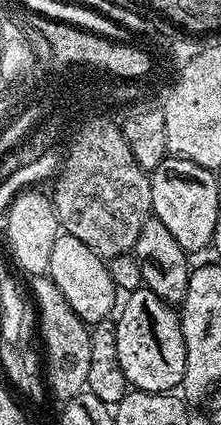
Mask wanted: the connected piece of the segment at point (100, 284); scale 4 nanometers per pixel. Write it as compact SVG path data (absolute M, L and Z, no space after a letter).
M62 232L58 240L54 240L47 275L52 278L54 284L58 284L62 296L66 296L66 304L70 304L70 308L74 308L74 312L78 312L84 322L101 322L113 313L112 309L117 309L118 291L108 271L107 261L97 256L90 248L86 248L82 240L74 240L74 236Z

